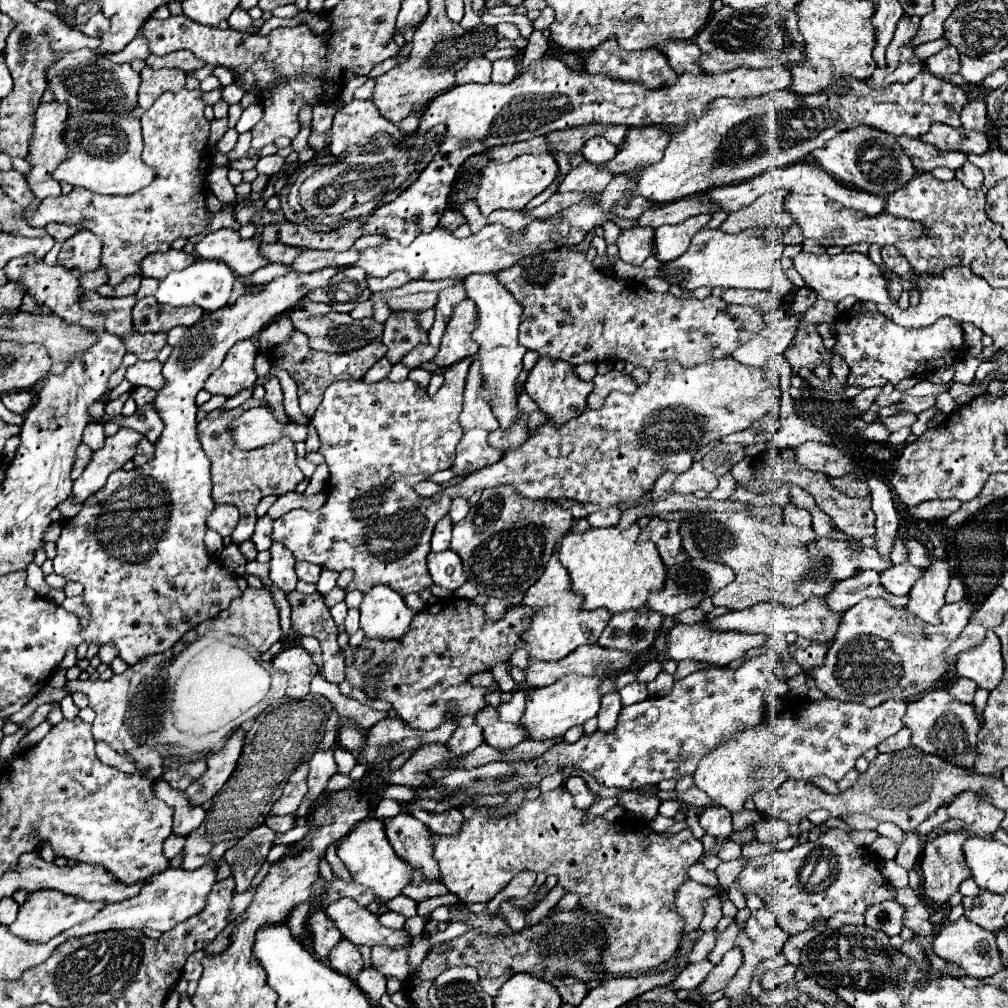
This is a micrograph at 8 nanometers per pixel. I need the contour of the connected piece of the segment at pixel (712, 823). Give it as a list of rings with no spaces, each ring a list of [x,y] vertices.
[[[723,806],[705,808],[703,814],[699,816],[699,824],[713,838],[729,838],[731,832],[733,832],[733,828],[731,828],[731,814]]]

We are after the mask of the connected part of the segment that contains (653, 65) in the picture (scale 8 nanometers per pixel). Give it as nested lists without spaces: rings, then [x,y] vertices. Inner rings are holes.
[[[607,38],[597,48],[593,48],[591,52],[587,52],[585,58],[583,58],[583,62],[585,62],[585,70],[587,72],[611,72],[611,76],[615,76],[619,80],[635,80],[635,82],[647,84],[649,88],[661,88],[661,86],[673,84],[675,76],[677,76],[671,70],[671,66],[667,64],[667,58],[657,48],[629,52],[629,50],[619,48],[619,44],[617,44],[615,38]]]

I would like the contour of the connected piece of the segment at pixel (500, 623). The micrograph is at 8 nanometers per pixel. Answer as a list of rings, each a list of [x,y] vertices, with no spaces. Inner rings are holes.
[[[457,596],[443,598],[433,608],[421,610],[413,618],[409,632],[403,634],[401,638],[397,638],[397,640],[365,638],[359,648],[371,648],[373,650],[373,658],[369,662],[365,662],[361,668],[353,668],[353,652],[355,650],[351,646],[347,646],[347,680],[355,688],[365,688],[365,684],[375,688],[377,690],[377,698],[387,700],[397,710],[399,718],[403,718],[407,724],[411,724],[411,728],[419,728],[419,730],[437,728],[441,724],[441,720],[443,720],[443,708],[447,708],[447,700],[455,700],[459,704],[459,716],[463,716],[463,714],[477,714],[485,706],[483,696],[487,692],[473,690],[473,686],[467,682],[469,676],[477,674],[477,672],[491,670],[497,662],[509,660],[513,650],[523,646],[521,634],[525,630],[529,630],[531,618],[535,614],[537,614],[535,608],[529,608],[529,606],[525,608],[523,604],[517,604],[517,606],[509,606],[501,620],[489,620],[485,616],[485,606],[479,606],[473,600],[463,600],[463,598],[457,598]],[[381,662],[387,662],[389,670],[385,674],[381,674],[383,682],[379,686],[373,686],[371,678],[365,678],[365,676],[367,676],[367,672],[371,668],[375,668]]]

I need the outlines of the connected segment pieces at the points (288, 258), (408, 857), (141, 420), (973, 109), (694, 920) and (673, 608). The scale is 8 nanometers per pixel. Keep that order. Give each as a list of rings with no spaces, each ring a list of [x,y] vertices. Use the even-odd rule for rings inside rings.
[[[273,242],[273,244],[261,244],[261,256],[265,256],[271,264],[283,264],[283,266],[289,266],[295,256],[297,256],[299,248],[287,248],[285,244],[279,244],[279,242]]]
[[[399,812],[393,818],[385,818],[383,824],[393,850],[411,866],[421,868],[429,882],[437,882],[439,872],[435,872],[431,842],[427,840],[427,826],[413,816],[407,816],[405,812]]]
[[[145,404],[145,406],[137,408],[137,412],[135,412],[133,416],[129,416],[129,418],[123,418],[122,414],[113,416],[104,414],[100,418],[94,418],[92,416],[89,417],[89,423],[105,423],[110,420],[117,422],[120,427],[133,428],[133,430],[137,430],[137,432],[141,432],[141,434],[145,434],[151,442],[155,442],[155,440],[159,438],[159,432],[163,430],[163,422],[159,420],[159,414],[155,412],[153,404]]]
[[[973,98],[973,100],[969,100],[969,104],[965,104],[965,108],[961,112],[961,124],[967,130],[985,132],[987,110],[985,110],[985,102],[981,98]]]
[[[693,880],[681,884],[681,888],[675,894],[675,908],[677,914],[685,920],[683,934],[699,930],[699,922],[703,918],[703,900],[707,900],[713,894],[717,894],[715,888],[697,884]]]
[[[687,560],[683,564],[675,564],[671,568],[667,568],[667,578],[661,590],[657,592],[649,592],[647,598],[647,608],[663,612],[665,616],[677,616],[679,612],[687,610],[687,608],[695,608],[699,606],[701,600],[713,596],[719,588],[727,586],[733,580],[733,572],[731,568],[723,566],[723,564],[715,564],[711,560]]]

